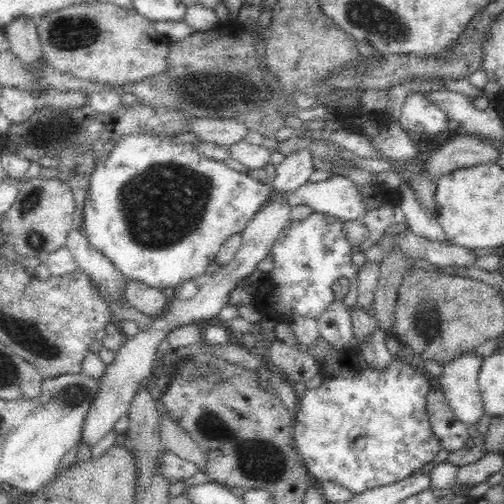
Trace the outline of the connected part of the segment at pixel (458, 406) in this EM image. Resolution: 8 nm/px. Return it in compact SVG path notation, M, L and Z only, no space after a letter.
M475 351L462 354L443 364L443 372L437 379L437 388L443 392L454 418L462 423L474 424L485 413L478 382L483 357Z

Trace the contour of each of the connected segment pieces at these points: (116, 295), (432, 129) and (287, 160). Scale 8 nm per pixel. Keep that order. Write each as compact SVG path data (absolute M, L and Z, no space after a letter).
M72 227L68 231L65 245L75 258L77 270L86 273L98 285L98 289L112 299L127 302L123 294L123 282L126 278L109 258L90 245L80 229Z
M410 92L401 109L399 126L407 133L438 134L448 129L449 117L427 98L427 92Z
M302 148L285 156L277 165L277 172L270 177L270 185L276 193L285 195L308 182L314 172L313 153L311 149Z

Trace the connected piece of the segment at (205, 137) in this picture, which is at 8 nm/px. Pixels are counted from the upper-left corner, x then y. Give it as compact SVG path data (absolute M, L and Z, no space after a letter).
M192 118L188 125L190 132L198 136L201 142L214 143L230 147L250 132L246 123L238 119Z

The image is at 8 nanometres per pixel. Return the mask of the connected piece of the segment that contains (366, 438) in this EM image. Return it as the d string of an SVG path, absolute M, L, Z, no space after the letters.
M322 337L314 350L309 350L304 345L298 346L304 353L316 359L317 363L324 364L318 379L302 396L297 396L293 421L293 444L311 480L333 481L357 495L409 478L424 466L432 464L442 445L432 431L427 412L427 397L432 390L432 382L421 370L398 357L390 362L386 370L377 370L362 354L352 349L339 352Z

